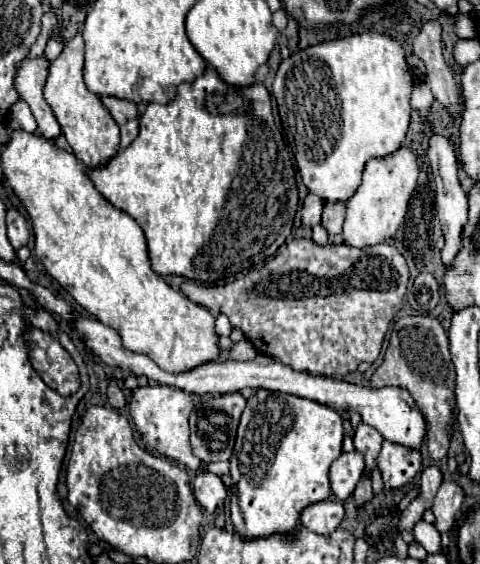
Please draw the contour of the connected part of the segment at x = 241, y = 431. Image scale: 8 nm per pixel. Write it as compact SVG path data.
M264 388L252 394L240 418L236 446L230 458L230 476L234 480L240 510L246 522L242 536L246 534L246 538L258 538L274 532L292 532L298 526L298 514L306 506L326 500L332 494L328 470L330 464L342 454L342 438L342 416L330 406L320 406L320 402L312 402L308 398L292 394L268 392Z

